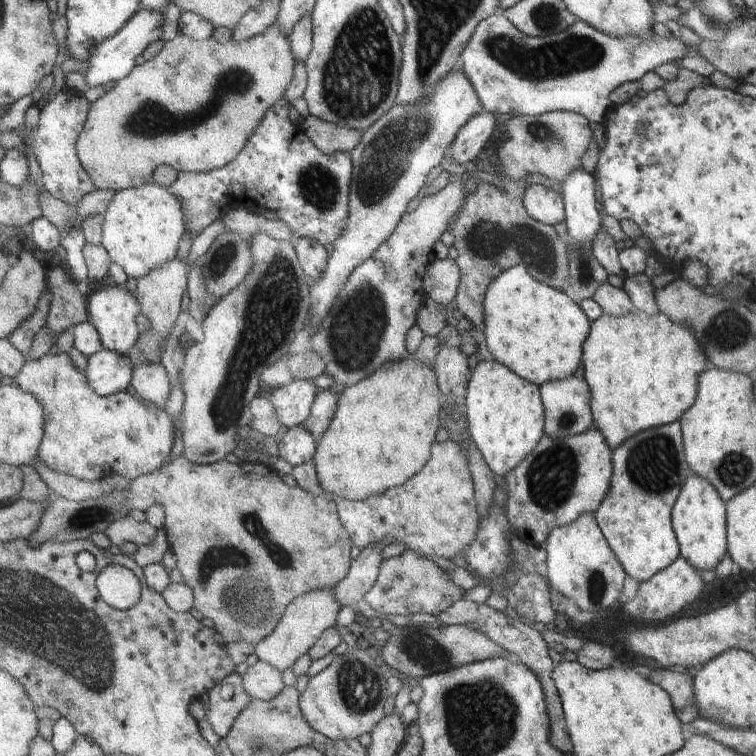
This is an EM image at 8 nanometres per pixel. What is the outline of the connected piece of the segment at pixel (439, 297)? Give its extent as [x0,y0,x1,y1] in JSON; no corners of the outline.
[425,257,462,308]

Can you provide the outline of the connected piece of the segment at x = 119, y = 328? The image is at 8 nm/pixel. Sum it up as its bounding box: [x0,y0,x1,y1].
[89,285,142,356]

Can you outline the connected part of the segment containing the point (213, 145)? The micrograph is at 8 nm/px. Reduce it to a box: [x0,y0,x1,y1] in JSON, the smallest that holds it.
[78,23,297,192]

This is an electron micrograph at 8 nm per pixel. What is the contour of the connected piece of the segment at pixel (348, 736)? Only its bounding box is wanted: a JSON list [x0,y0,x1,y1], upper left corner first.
[301,648,390,740]

